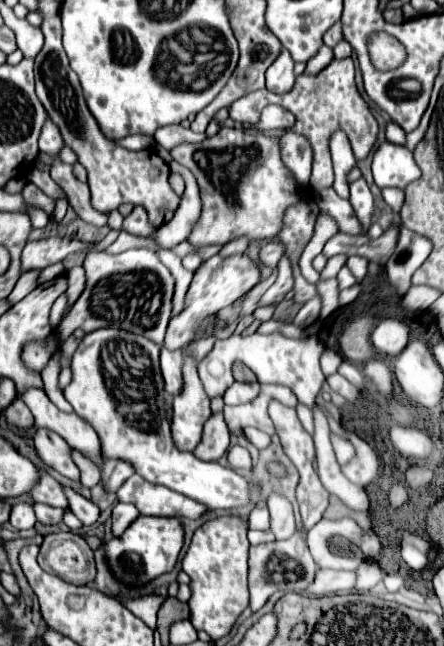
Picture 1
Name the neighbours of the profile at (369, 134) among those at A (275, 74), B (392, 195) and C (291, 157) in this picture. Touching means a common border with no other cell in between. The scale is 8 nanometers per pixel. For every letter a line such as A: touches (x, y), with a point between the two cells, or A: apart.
A: touches (281, 93)
B: apart
C: touches (311, 149)

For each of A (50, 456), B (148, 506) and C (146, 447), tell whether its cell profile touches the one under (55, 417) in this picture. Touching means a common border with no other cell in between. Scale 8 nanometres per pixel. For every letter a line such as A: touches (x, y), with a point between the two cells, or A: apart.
A: touches (57, 433)
B: apart
C: touches (94, 432)

